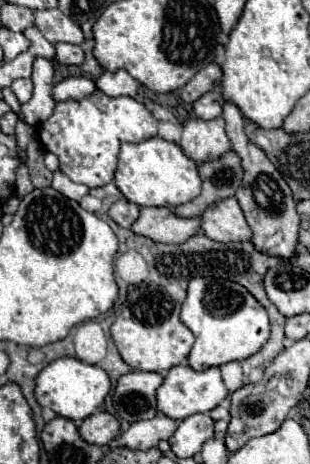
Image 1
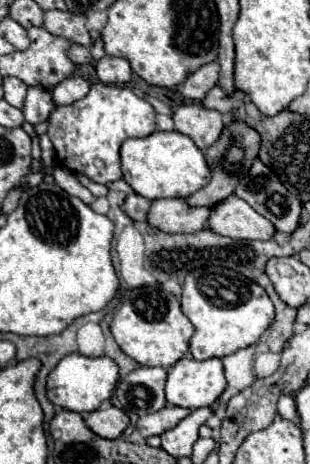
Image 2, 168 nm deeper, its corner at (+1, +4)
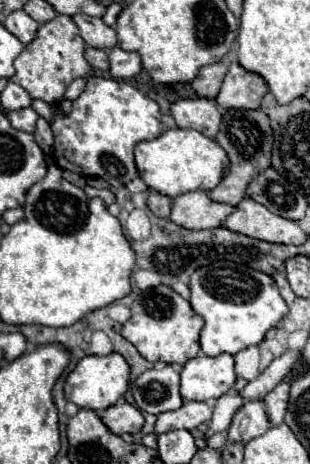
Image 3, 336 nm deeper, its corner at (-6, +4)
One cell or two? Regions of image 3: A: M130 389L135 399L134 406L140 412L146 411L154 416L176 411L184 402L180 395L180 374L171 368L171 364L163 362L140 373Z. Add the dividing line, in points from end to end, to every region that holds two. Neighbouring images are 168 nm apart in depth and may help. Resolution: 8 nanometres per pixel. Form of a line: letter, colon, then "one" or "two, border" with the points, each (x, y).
A: one

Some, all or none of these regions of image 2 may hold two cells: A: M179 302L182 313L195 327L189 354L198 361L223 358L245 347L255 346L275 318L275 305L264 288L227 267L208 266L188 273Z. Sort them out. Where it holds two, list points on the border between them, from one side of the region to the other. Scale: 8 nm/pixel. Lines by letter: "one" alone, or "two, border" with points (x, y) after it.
A: one

